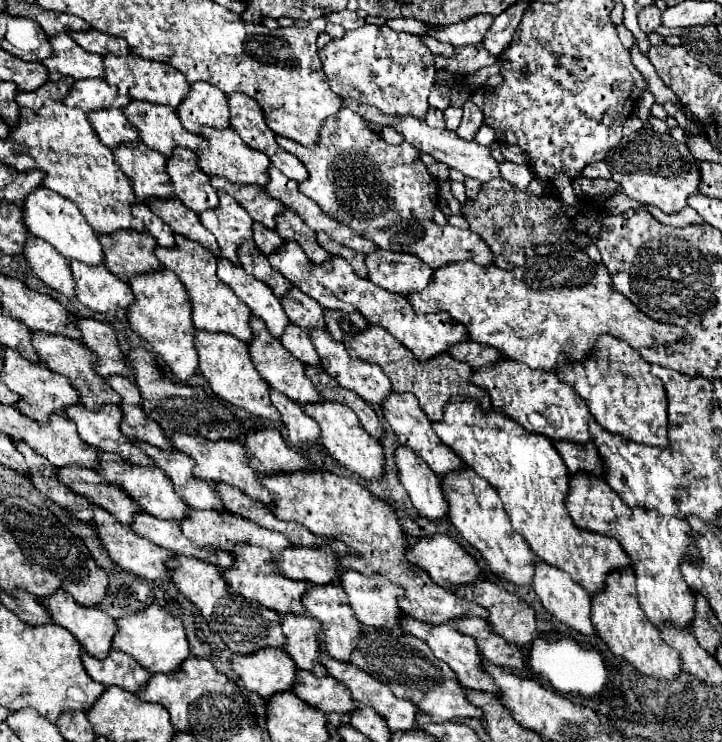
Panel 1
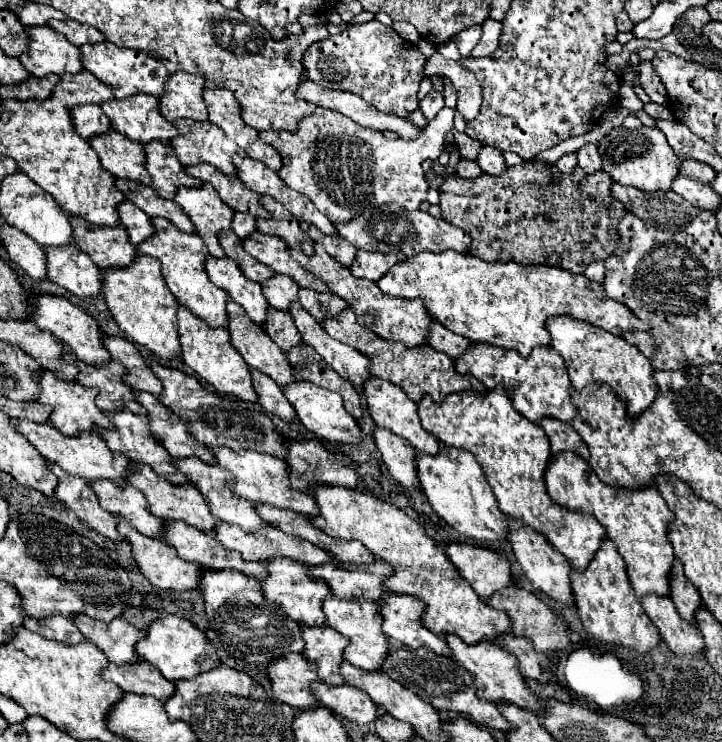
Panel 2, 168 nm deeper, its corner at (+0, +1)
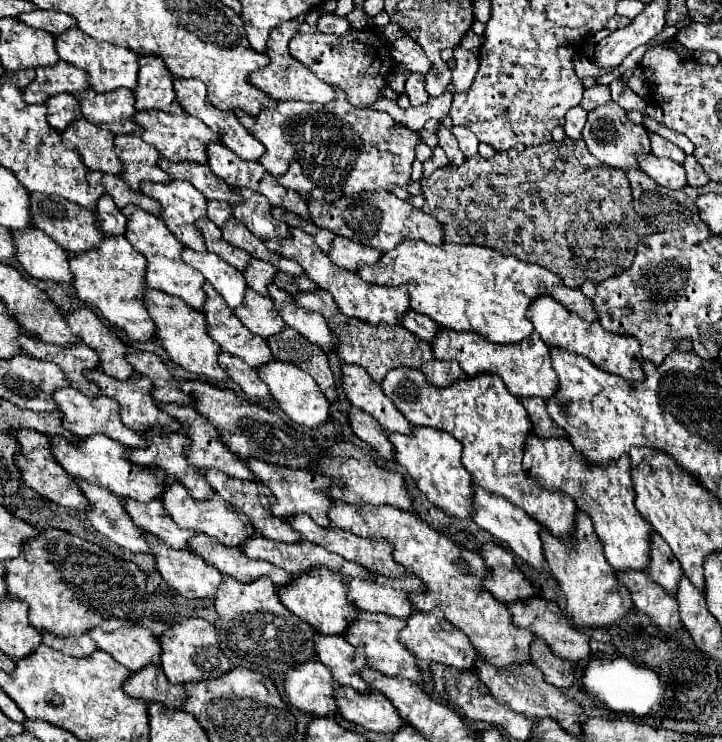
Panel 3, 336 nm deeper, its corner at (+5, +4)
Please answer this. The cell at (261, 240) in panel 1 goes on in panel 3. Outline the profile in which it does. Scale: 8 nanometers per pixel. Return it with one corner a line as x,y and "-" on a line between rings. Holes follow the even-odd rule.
207,200
207,218
215,222
217,226
223,226
231,216
231,206
227,202
215,202

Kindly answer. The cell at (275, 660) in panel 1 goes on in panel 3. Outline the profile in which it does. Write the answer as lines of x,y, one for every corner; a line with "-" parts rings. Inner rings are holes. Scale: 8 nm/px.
309,660
309,662
289,670
285,676
285,690
287,690
287,698
289,698
291,706
295,706
303,712
309,712
309,714
321,716
321,718
337,712
337,704
335,704
335,696
333,696
335,682
333,682
331,670
323,662

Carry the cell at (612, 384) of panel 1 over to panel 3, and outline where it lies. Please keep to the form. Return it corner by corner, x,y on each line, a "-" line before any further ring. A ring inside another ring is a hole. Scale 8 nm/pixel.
539,296
531,302
527,310
527,318
531,320
533,328
539,332
539,336
545,340
549,346
557,346
575,354
583,354
589,358
595,366
609,374
617,374
629,382
633,380
643,380
643,370
641,370
641,354
639,354
639,340
633,336
623,336
623,334
613,334
607,332
599,322
585,322
577,314
569,312
565,306
555,302
551,296

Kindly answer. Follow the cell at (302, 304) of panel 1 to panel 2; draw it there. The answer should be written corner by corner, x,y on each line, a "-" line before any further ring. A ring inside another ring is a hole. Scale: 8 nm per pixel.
274,275
272,283
262,283
262,291
270,303
270,307
278,311
290,311
290,305
298,301
298,283
286,275

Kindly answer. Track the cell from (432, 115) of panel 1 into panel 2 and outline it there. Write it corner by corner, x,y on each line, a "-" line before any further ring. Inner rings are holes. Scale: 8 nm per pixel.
434,89
420,101
420,111
424,113
424,117
426,117
428,123
436,117
436,113
438,113
442,107
444,107
444,97
442,97
440,91
434,91

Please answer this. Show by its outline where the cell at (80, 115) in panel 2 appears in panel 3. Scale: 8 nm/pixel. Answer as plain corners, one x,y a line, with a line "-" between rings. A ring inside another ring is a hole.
71,94
51,96
45,102
45,106
47,106
47,122
55,130
67,128
67,124
71,124
71,120
81,118
79,116
79,102

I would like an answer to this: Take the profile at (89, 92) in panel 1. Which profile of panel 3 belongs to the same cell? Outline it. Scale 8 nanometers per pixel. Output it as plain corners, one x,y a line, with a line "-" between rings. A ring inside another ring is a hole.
59,60
53,66
35,70
35,80
27,88
23,88
23,100
27,104
41,104
49,96
55,96
61,92
73,94
83,90
87,90
85,74
79,68

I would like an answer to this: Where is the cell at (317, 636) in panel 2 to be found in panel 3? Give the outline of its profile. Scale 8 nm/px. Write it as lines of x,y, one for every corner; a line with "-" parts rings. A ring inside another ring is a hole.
315,634
315,650
317,650
317,658
331,670
333,680
341,686
351,686
357,692
371,692
371,686
361,678
361,670
367,666
367,660
363,656
363,652
355,650
343,636
323,636
323,634

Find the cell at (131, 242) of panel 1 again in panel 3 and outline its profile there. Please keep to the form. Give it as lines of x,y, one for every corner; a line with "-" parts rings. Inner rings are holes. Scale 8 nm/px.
31,192
31,224
35,224
35,228
51,236
51,240
55,240
69,254
91,250
99,246
99,242
105,238
105,234
99,232
99,228
95,226
93,212
69,200
63,200
61,196
51,196
51,194
41,194
41,192

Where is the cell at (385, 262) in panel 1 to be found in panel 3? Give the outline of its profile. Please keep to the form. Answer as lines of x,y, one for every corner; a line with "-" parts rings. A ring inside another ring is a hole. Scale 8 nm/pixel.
335,236
331,250
329,250
329,258
339,266
345,268
349,272
357,272
357,264
365,262
365,264
377,264
377,260
381,258
381,252
377,248
371,246
363,246
359,242
353,242
351,238
343,238
343,236

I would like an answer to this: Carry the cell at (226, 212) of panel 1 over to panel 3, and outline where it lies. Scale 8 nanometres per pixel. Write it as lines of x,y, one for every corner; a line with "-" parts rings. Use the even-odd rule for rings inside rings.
171,180
169,184
143,182
141,192
161,204
159,218
173,232
173,236
195,252
205,252
203,236
195,228
195,220
205,218
205,196
199,196
185,180

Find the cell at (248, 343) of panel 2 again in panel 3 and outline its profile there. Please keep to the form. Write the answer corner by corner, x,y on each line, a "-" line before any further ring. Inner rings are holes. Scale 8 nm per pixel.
205,282
203,292
205,304
201,312
207,322
207,332
221,346
221,350
239,356
253,368
269,362
273,356
267,348
267,342
243,328
243,324
239,324
239,318
235,318
233,310
227,308
225,300
221,300
221,296
211,288
211,284

